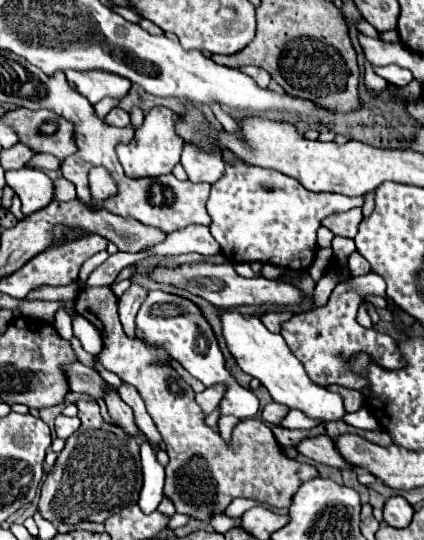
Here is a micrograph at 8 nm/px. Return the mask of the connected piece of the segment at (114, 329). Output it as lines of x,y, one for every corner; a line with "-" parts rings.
85,286
75,298
75,312
101,330
103,350
99,362
139,390
149,416
163,436
169,454
165,496
173,500
177,512
207,520
211,514
221,514
239,496
287,508
301,482
319,476
317,468
287,458
271,428
256,418
240,421
233,429
231,442
223,442
217,432
205,426
205,416
195,402
191,386
185,384
175,368
163,364
169,360
167,350
163,346
149,346
139,336
127,336
117,306
119,298
113,294
113,286

